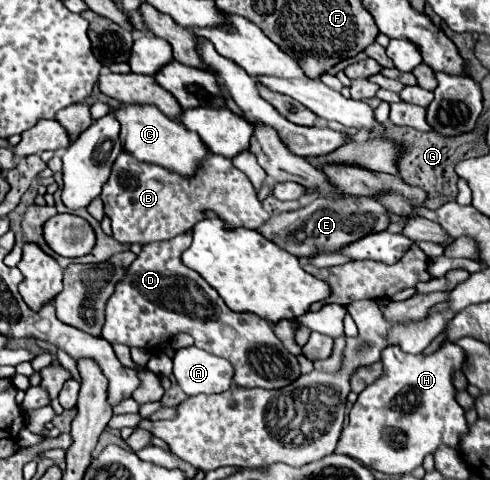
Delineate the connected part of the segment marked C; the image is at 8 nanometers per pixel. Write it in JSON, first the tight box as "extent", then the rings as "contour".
{"extent":[91,102,209,176],"contour":[[[95,102],[91,106],[91,116],[93,118],[101,118],[105,114],[113,114],[119,120],[119,124],[121,124],[119,136],[121,136],[123,150],[129,152],[131,156],[135,156],[141,162],[151,162],[151,164],[163,166],[171,172],[191,176],[197,168],[197,162],[201,162],[209,154],[207,146],[201,142],[201,138],[195,132],[187,130],[177,120],[167,118],[155,106],[149,106],[149,104],[141,104],[141,106],[139,104],[121,104],[117,110],[111,110],[111,106],[103,104],[103,102]]]}

